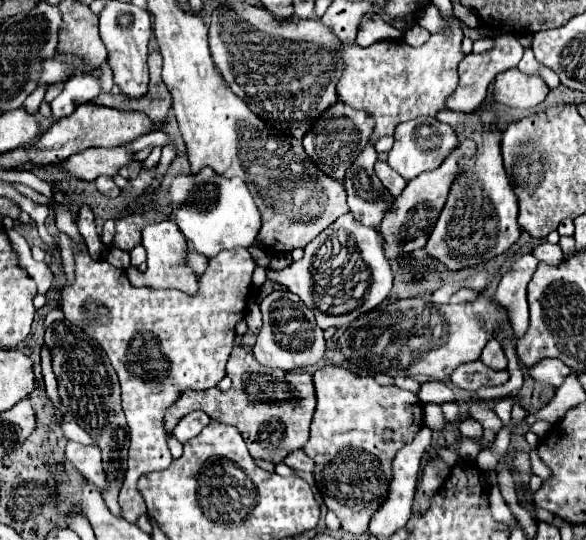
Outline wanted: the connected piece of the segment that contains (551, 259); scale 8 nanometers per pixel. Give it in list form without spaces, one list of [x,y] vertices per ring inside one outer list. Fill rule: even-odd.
[[[543,242],[543,244],[535,246],[533,254],[535,254],[541,262],[545,262],[545,264],[559,266],[559,264],[563,262],[563,258],[561,258],[563,252],[561,252],[561,248],[559,248],[559,246],[553,246],[553,244],[549,244],[549,242]]]

